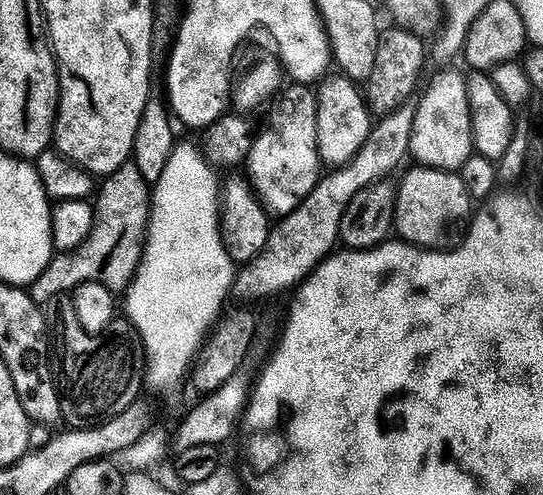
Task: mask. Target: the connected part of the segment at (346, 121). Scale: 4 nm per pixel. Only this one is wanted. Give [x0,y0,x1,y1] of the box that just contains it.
[317,74,373,169]

